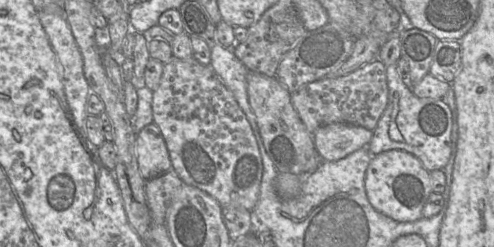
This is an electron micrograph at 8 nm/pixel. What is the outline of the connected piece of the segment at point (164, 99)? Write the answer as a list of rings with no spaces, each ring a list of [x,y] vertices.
[[[173,56],[170,61],[164,64],[159,86],[153,91],[152,113],[153,123],[155,123],[161,130],[162,136],[169,151],[172,169],[185,184],[194,186],[206,192],[221,206],[241,206],[249,211],[254,209],[259,198],[260,184],[263,174],[263,164],[257,141],[244,112],[239,107],[233,94],[222,83],[210,65],[202,65],[193,57],[189,59],[178,59]]]

